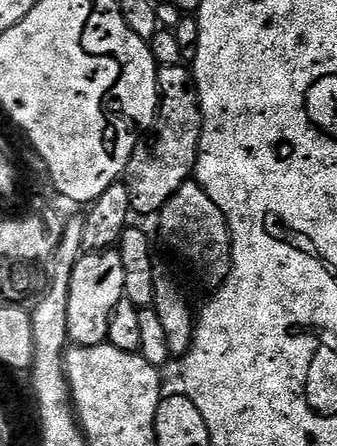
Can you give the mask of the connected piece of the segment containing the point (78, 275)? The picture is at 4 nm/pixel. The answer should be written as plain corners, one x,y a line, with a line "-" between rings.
119,249
98,250
81,253
78,264
74,264
74,272
70,276
70,296
66,304
66,328
68,341
72,346
103,346
108,341
110,332
110,312
118,308
126,288
126,270
122,268
122,256

